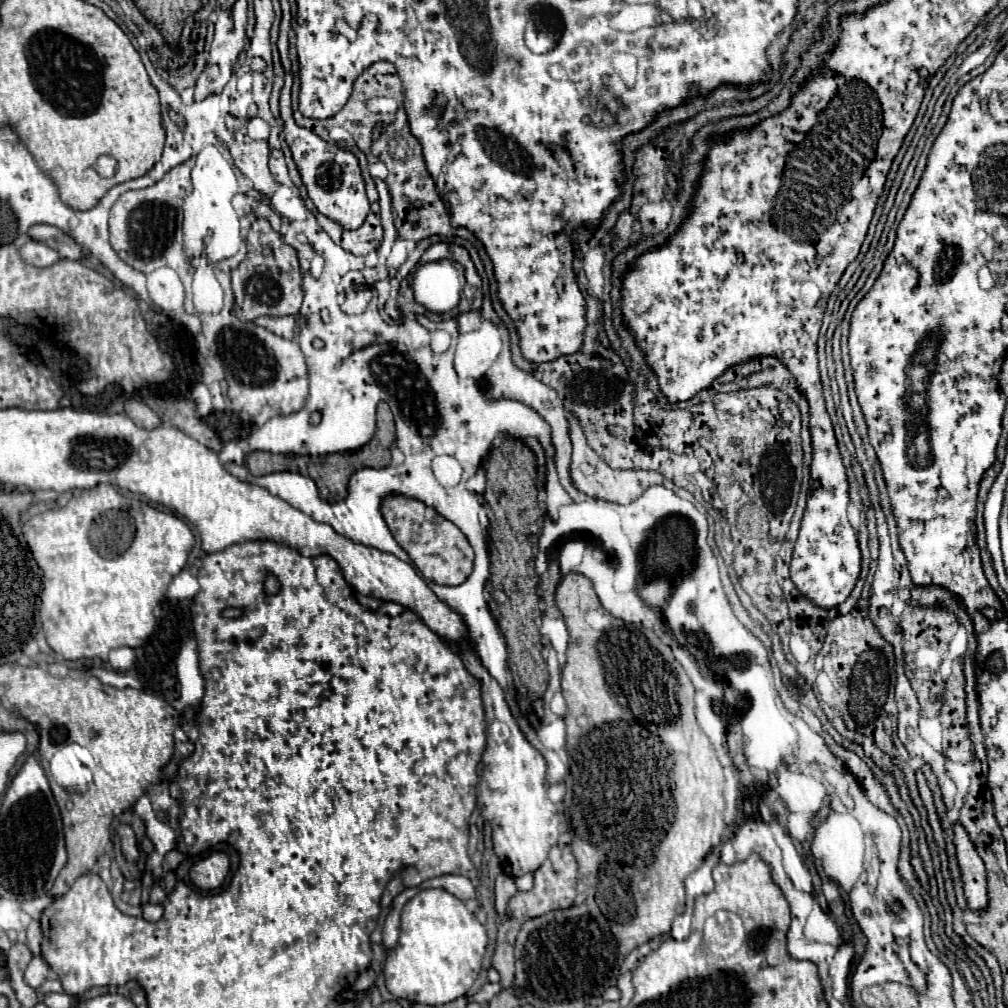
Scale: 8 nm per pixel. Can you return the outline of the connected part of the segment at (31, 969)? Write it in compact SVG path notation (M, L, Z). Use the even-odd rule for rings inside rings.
M40 954L34 956L26 968L26 984L32 986L34 990L38 990L42 986L42 982L48 978L48 972L50 972L50 966L46 964L46 960Z

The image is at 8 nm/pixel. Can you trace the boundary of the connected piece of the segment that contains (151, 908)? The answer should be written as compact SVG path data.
M144 904L142 912L148 922L156 922L162 918L162 906L158 906L158 904Z

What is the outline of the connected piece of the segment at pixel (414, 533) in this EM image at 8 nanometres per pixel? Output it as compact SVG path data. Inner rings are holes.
M390 494L382 500L382 516L392 536L406 550L426 580L439 585L458 586L470 576L474 566L474 550L470 542L458 526L440 516L434 508L404 494Z

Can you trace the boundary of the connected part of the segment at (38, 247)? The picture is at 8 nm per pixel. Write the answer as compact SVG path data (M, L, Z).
M28 240L24 246L20 246L20 256L26 260L26 264L38 266L38 268L46 268L60 260L60 254L56 250L36 240Z

